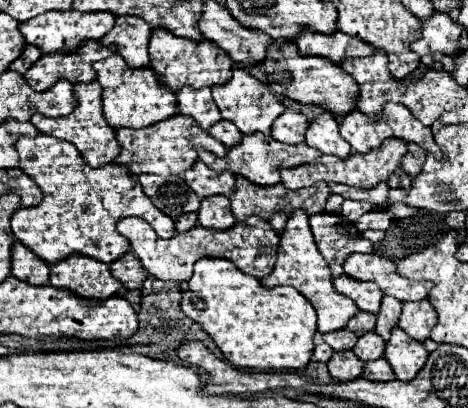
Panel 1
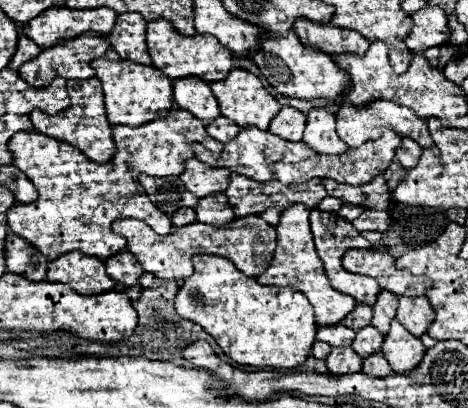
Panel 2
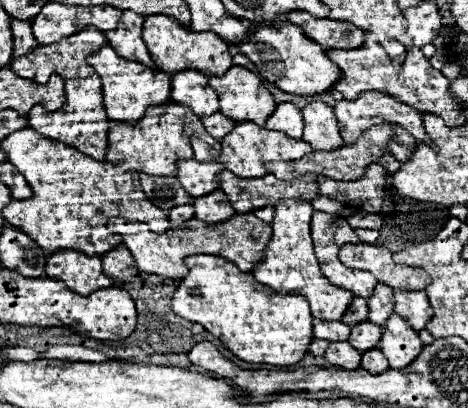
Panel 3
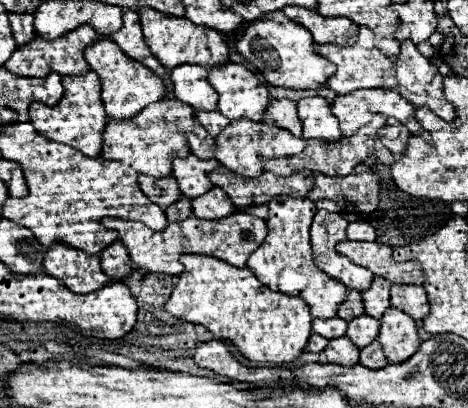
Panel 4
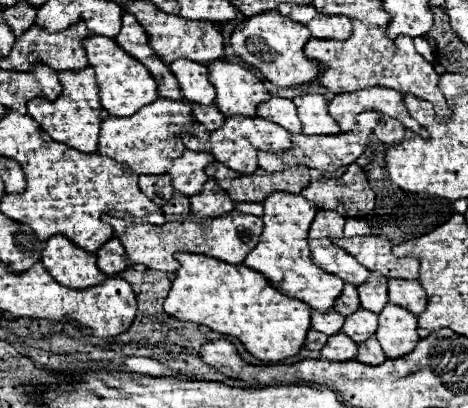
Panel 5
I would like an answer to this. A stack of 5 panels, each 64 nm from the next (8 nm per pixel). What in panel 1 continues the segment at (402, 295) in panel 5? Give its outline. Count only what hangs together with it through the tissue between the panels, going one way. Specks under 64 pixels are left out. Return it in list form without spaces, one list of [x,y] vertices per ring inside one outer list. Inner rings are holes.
[[[428,300],[408,302],[408,304],[402,302],[402,314],[398,326],[404,332],[408,332],[408,336],[412,336],[414,340],[424,342],[430,336],[430,330],[434,328],[436,320],[438,320],[436,310]]]

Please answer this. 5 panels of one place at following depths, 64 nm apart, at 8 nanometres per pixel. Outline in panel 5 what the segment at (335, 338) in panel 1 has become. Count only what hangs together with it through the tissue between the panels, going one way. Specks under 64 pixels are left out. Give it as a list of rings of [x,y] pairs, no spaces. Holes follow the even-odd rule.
[[[332,308],[332,312],[312,312],[312,328],[318,332],[324,332],[328,336],[342,330],[344,316]]]

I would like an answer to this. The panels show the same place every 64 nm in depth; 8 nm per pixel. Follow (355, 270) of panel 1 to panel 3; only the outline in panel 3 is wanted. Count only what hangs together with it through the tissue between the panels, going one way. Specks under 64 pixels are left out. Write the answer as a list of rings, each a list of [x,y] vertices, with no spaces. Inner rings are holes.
[[[364,242],[344,244],[344,248],[340,248],[340,260],[344,260],[348,268],[372,272],[378,282],[384,282],[390,288],[422,290],[430,282],[426,272],[422,278],[422,268],[396,264],[392,260],[392,252],[386,246],[364,244]]]

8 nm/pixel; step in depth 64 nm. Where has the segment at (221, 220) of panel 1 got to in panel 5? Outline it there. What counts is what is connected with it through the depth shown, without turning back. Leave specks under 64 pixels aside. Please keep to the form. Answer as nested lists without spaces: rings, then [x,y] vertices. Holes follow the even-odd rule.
[[[208,178],[202,192],[190,196],[192,214],[200,218],[212,218],[212,216],[224,216],[234,208],[234,202],[230,196],[216,184],[216,180]]]

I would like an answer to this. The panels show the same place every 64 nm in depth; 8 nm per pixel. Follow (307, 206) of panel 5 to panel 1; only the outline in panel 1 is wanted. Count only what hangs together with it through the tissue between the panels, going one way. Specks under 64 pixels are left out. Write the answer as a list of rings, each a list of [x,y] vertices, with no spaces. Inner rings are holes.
[[[296,210],[296,212],[292,212],[292,216],[288,216],[286,226],[280,232],[280,252],[278,252],[274,270],[268,276],[264,276],[264,280],[260,280],[260,282],[266,288],[274,288],[280,284],[294,286],[302,296],[306,296],[318,314],[318,332],[322,332],[322,334],[344,328],[346,322],[358,312],[358,308],[356,308],[356,304],[352,304],[352,300],[348,300],[346,296],[340,296],[332,288],[330,268],[316,248],[316,242],[312,238],[310,224],[308,224],[308,214],[304,210]]]

